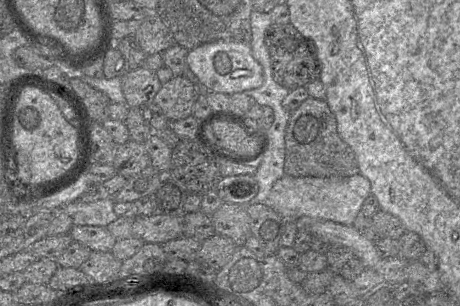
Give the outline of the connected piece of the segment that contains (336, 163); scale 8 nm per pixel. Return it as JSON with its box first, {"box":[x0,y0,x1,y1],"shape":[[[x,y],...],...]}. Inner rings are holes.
{"box":[284,96,359,177],"shape":[[[309,96],[309,98],[303,101],[297,109],[295,109],[294,111],[291,111],[289,121],[287,124],[286,134],[285,134],[284,171],[285,171],[285,175],[289,175],[293,177],[351,177],[359,173],[359,167],[357,164],[355,153],[353,152],[351,147],[339,135],[335,115],[330,109],[326,100],[315,99]]]}

